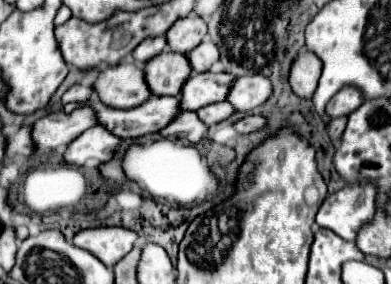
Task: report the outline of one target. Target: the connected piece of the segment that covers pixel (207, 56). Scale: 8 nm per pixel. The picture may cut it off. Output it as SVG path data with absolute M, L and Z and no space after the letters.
M204 40L194 50L188 52L188 60L194 72L206 72L218 60L218 48L214 48L214 42Z

